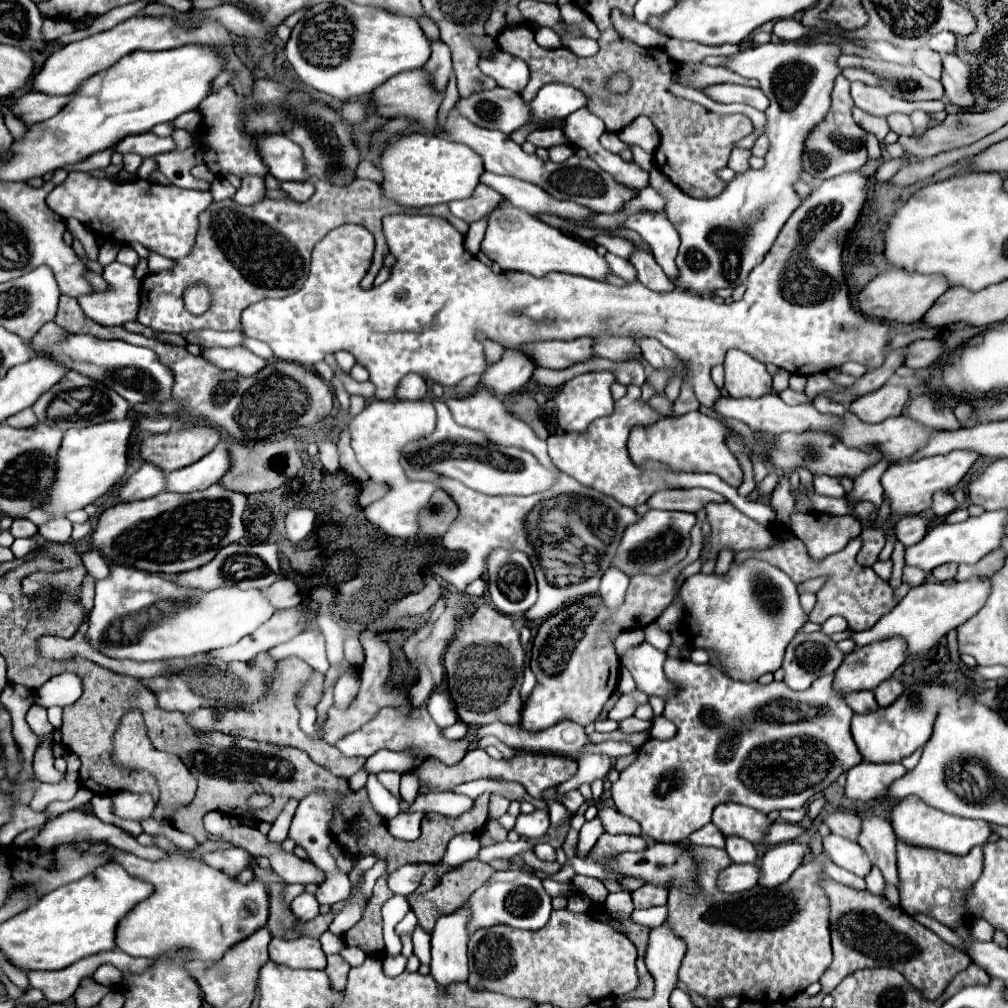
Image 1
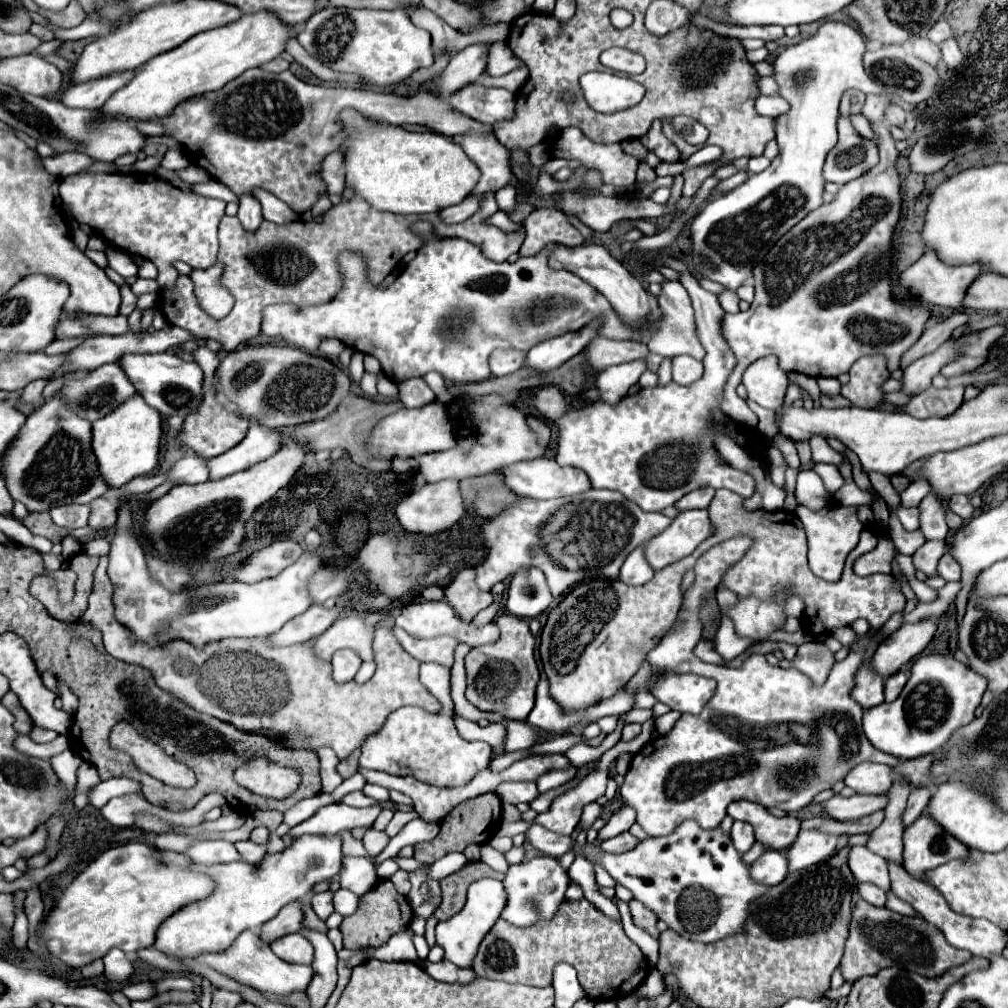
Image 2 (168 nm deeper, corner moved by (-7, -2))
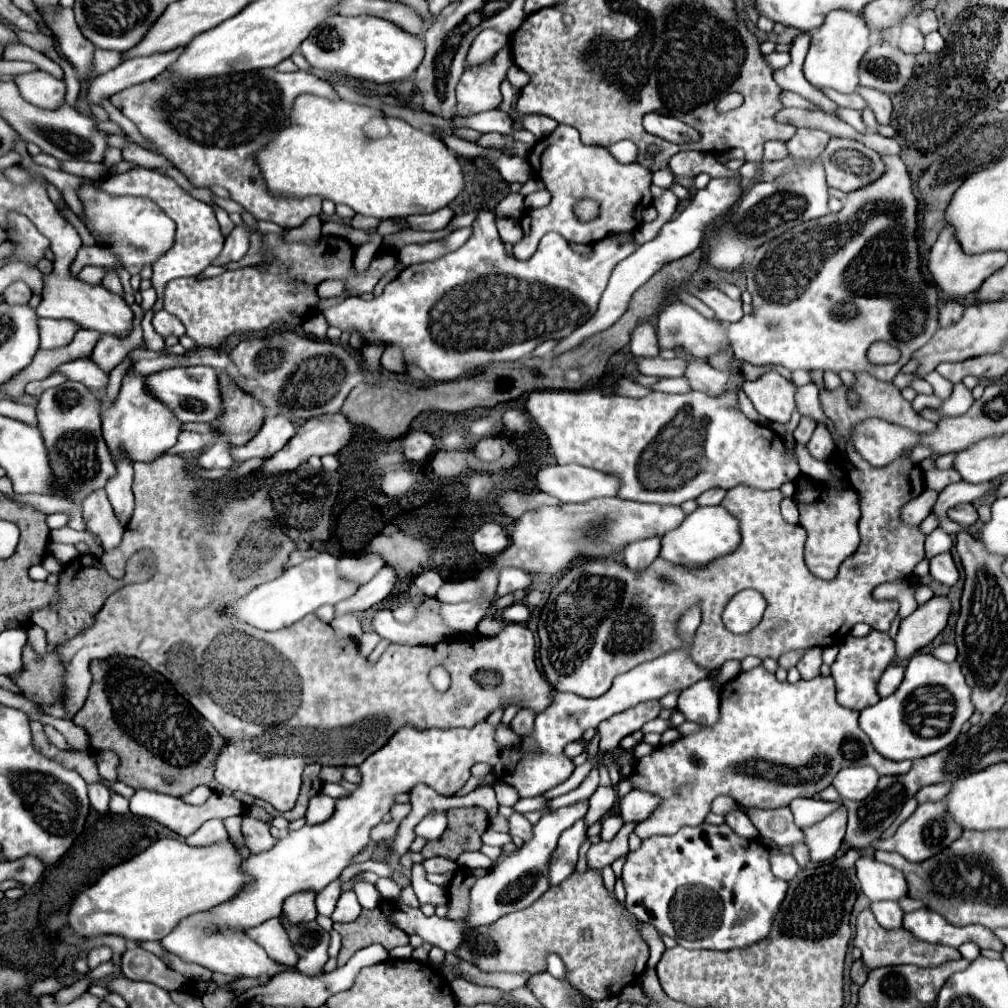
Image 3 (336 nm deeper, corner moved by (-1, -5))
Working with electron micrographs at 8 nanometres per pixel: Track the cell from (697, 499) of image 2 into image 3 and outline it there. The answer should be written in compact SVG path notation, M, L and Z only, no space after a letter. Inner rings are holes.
M713 488L713 490L707 490L707 492L703 492L701 496L697 496L697 504L699 504L699 506L719 504L719 502L723 500L723 496L725 496L725 490L721 490L721 488Z

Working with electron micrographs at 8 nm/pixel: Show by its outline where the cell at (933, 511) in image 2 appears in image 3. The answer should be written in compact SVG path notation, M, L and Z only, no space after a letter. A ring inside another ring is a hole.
M963 480L949 484L937 496L937 502L933 504L933 510L931 510L931 514L937 516L937 520L939 520L939 528L947 534L955 534L957 530L961 530L959 524L949 520L947 510L959 502L973 502L973 500L981 498L983 494L987 494L991 490L991 486L993 486L993 482L989 482L989 484L965 484Z

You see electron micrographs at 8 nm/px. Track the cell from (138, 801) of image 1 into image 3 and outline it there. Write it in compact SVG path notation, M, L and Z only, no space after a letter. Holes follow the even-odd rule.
M101 782L89 786L89 802L99 814L107 814L109 812L109 800L111 800L111 794Z

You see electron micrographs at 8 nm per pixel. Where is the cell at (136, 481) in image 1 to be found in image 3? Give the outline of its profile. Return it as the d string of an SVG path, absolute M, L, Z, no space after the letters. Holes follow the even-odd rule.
M215 442L211 448L207 448L199 458L197 464L201 468L231 468L235 462L231 458L231 446L227 442Z

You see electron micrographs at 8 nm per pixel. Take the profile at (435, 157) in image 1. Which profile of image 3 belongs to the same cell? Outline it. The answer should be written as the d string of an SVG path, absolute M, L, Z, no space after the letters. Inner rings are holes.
M299 96L295 100L291 126L281 130L279 136L257 154L257 164L273 194L299 198L317 194L375 218L431 214L449 206L465 188L463 168L457 156L431 132L417 130L399 118L389 118L367 106L345 100L329 102L319 96Z

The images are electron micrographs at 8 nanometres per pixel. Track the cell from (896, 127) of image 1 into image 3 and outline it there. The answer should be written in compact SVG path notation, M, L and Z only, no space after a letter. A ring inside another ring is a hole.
M857 88L857 94L861 94L867 102L867 106L873 110L879 124L889 124L891 120L891 98L885 92L877 92L873 88Z

